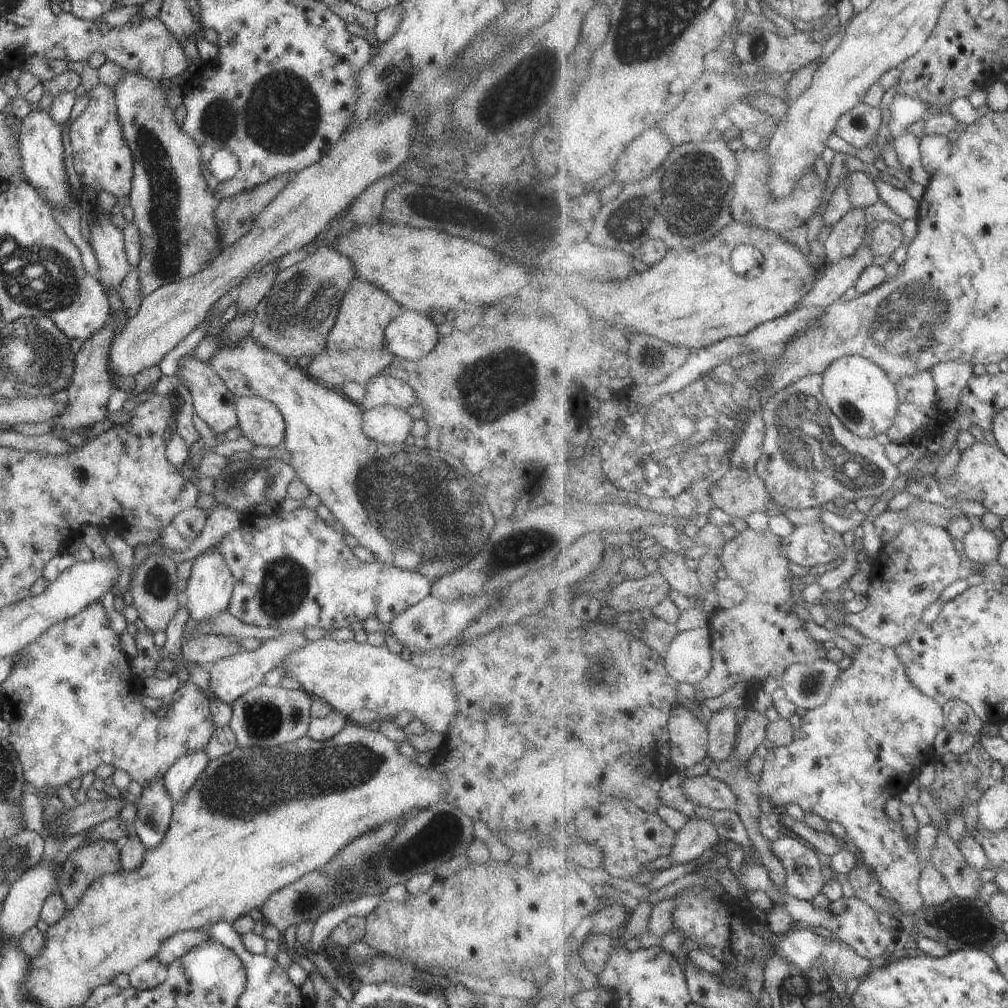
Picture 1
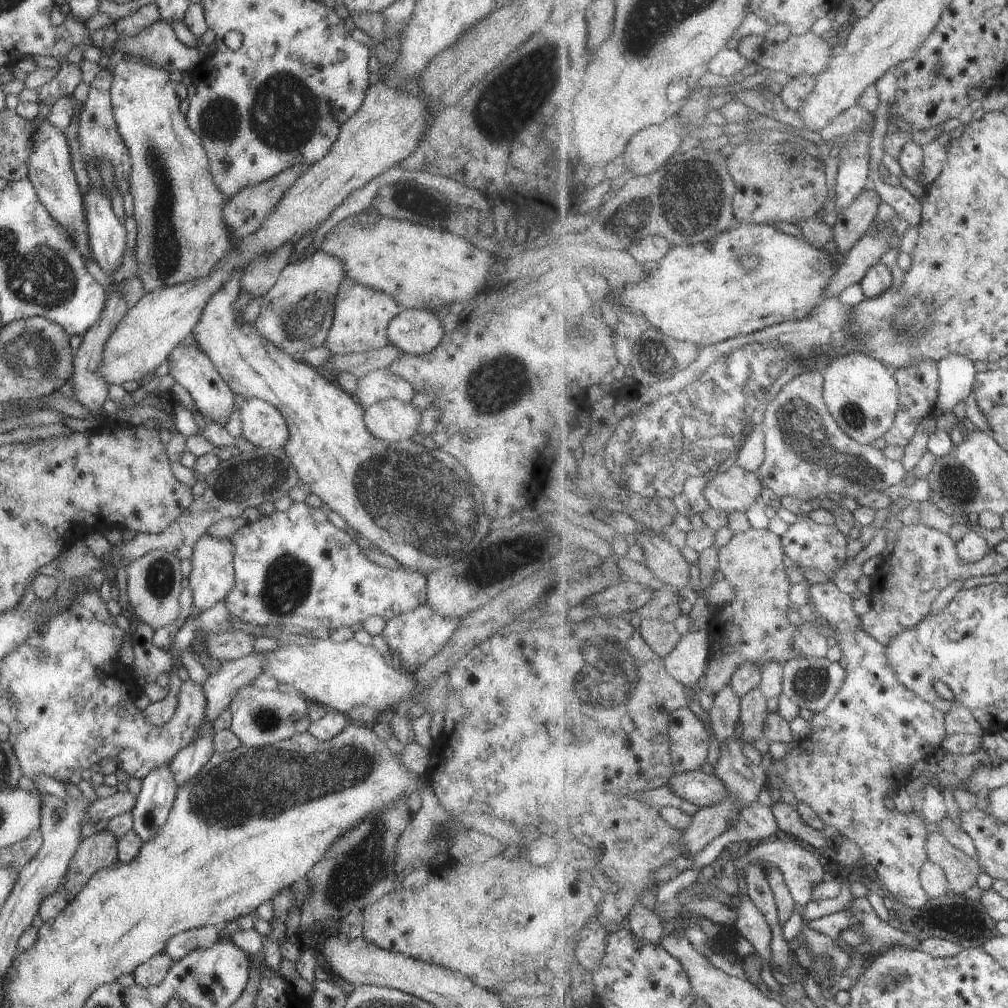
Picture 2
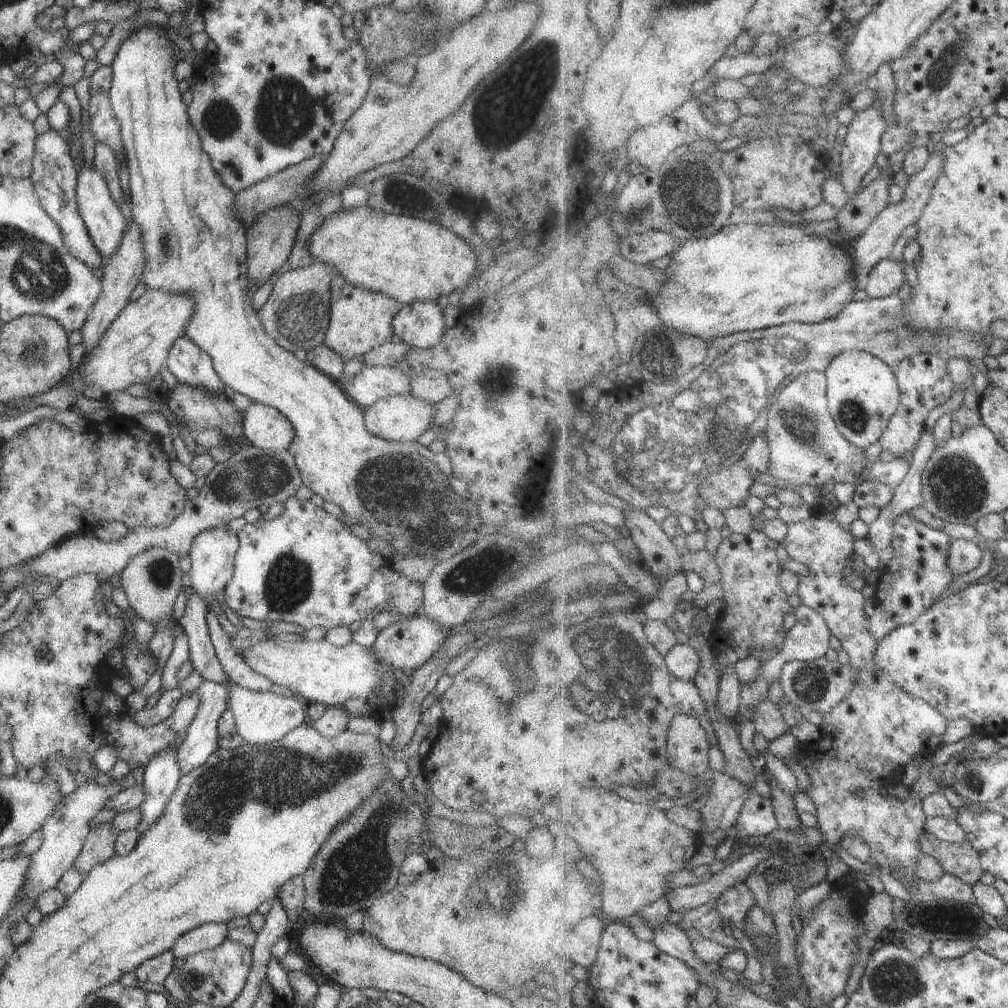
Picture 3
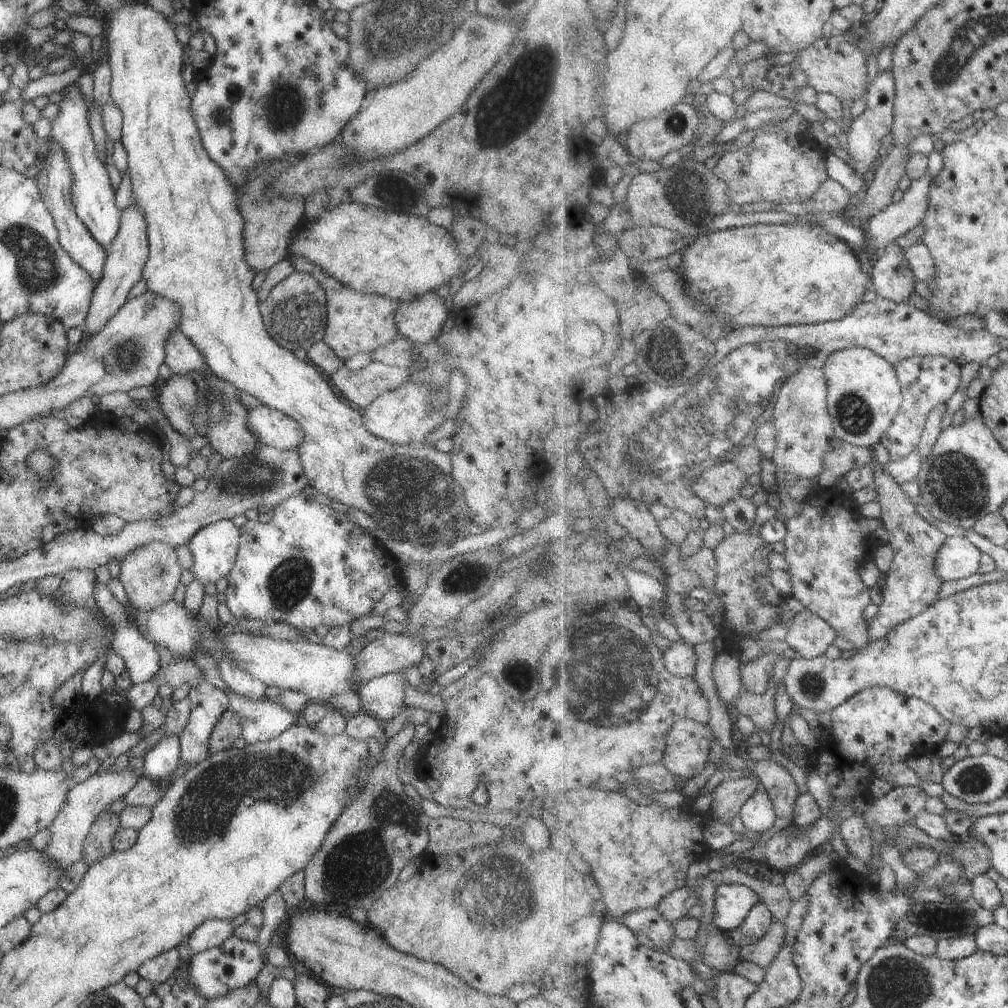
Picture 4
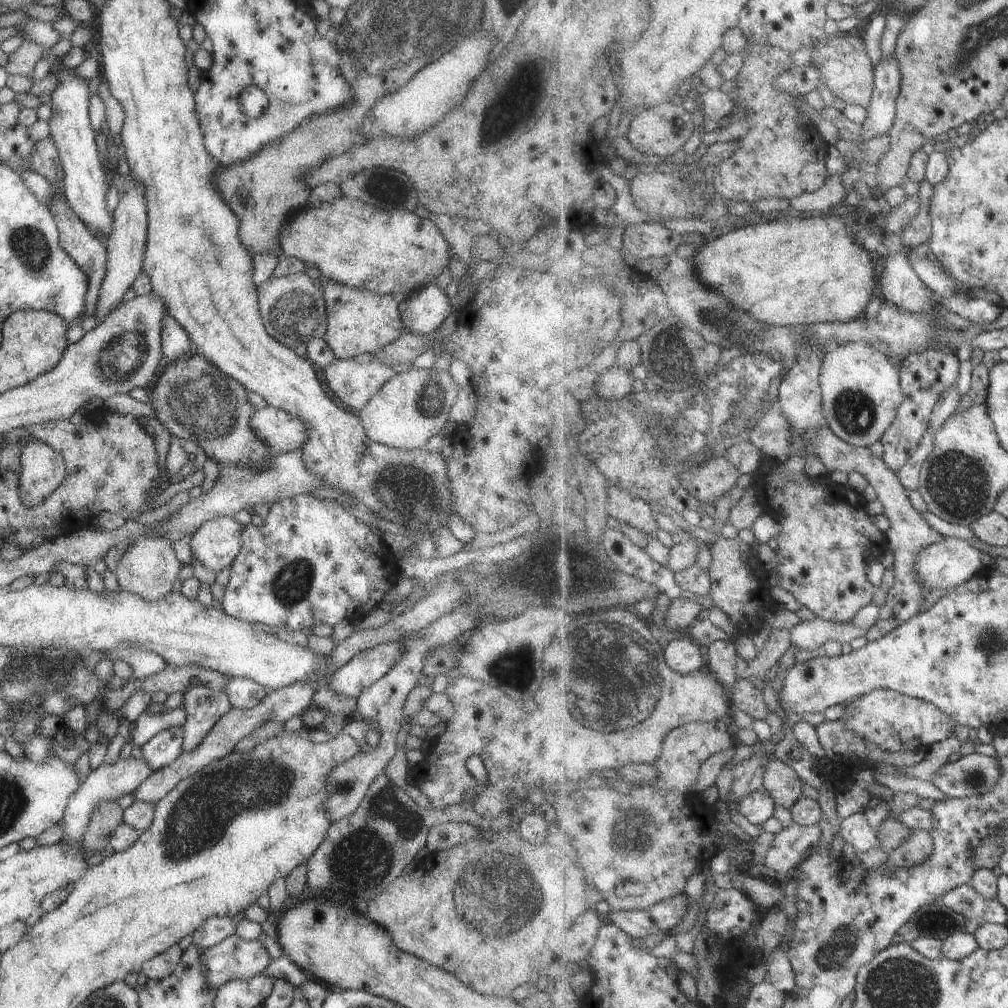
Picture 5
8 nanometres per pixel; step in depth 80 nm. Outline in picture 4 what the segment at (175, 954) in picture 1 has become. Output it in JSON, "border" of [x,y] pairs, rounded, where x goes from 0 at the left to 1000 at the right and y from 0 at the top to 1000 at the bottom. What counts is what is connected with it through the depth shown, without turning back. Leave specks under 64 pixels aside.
{"border":[[[206,913],[198,917],[183,934],[189,946],[217,938],[231,927],[228,914]]]}

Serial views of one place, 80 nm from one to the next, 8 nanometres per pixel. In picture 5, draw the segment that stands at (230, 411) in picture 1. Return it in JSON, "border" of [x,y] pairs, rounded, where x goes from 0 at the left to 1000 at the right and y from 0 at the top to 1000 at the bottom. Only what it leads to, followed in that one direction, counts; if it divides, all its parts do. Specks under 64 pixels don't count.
{"border":[[[167,311],[161,315],[161,349],[168,359],[177,357],[179,353],[190,353],[192,344],[185,328]]]}

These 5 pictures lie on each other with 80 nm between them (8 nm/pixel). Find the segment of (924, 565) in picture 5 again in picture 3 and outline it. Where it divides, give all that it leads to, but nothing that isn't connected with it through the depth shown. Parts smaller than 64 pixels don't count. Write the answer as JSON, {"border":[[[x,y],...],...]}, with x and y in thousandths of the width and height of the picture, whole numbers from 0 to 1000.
{"border":[[[945,535],[941,548],[941,564],[946,573],[966,567],[974,560],[976,545],[971,535]]]}

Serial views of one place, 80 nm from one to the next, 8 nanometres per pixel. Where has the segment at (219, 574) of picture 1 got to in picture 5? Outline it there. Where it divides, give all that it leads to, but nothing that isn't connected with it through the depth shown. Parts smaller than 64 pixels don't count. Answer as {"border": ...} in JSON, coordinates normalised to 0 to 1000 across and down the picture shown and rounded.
{"border":[[[216,512],[202,518],[187,534],[192,554],[212,568],[230,562],[239,546],[240,522],[231,512]]]}

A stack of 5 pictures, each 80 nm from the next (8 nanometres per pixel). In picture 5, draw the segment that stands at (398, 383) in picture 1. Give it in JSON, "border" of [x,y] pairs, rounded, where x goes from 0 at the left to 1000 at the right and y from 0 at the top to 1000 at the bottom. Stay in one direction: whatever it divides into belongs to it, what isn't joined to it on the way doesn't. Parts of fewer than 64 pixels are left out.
{"border":[[[335,356],[320,365],[325,383],[339,401],[355,410],[365,397],[394,369],[379,359],[355,360],[351,356]]]}

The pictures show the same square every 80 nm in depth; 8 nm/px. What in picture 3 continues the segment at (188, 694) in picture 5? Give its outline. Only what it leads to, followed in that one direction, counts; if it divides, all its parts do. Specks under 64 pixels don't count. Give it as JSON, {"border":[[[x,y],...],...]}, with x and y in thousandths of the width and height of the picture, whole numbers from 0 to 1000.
{"border":[[[202,675],[192,687],[196,689],[198,695],[195,710],[192,711],[188,720],[186,720],[185,732],[183,732],[181,738],[175,744],[181,769],[202,758],[206,751],[215,743],[217,740],[217,728],[215,725],[217,712],[227,702],[226,683],[223,680]]]}

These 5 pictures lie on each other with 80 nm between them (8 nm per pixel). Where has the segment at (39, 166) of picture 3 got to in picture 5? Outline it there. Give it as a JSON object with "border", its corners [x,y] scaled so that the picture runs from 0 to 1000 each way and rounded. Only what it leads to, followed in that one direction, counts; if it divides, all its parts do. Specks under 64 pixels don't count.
{"border":[[[60,179],[58,182],[52,182],[52,185],[59,188],[56,190],[56,194],[52,196],[52,200],[48,202],[50,212],[53,212],[56,219],[57,227],[59,228],[59,241],[63,250],[69,253],[71,258],[81,267],[81,270],[85,272],[87,276],[87,288],[85,289],[85,302],[83,302],[83,314],[93,313],[95,308],[95,300],[97,300],[97,288],[103,278],[105,272],[105,258],[106,258],[106,246],[105,241],[101,240],[94,232],[75,214],[73,208],[65,194],[63,194],[63,179]]]}

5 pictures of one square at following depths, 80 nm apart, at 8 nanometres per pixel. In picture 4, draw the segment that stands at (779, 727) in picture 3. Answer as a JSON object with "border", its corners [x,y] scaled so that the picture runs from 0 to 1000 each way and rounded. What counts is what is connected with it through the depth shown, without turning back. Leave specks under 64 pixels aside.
{"border":[[[766,671],[766,675],[764,675],[764,685],[760,687],[760,688],[748,688],[740,680],[736,682],[736,687],[734,692],[731,692],[729,696],[730,702],[737,709],[743,710],[745,714],[750,718],[750,722],[754,725],[763,726],[766,725],[766,722],[770,720],[770,716],[772,716],[772,702],[770,702],[770,684],[771,679],[768,676]]]}

